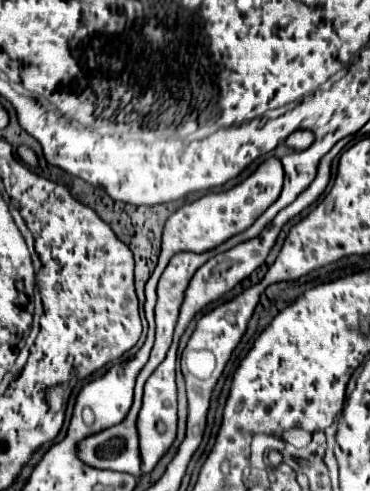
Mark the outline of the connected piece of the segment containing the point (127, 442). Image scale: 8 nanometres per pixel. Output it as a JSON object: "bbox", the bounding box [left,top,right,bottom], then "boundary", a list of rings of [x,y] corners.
{"bbox":[80,373,148,475],"boundary":[[[146,373],[138,375],[134,405],[122,423],[118,423],[116,427],[108,427],[96,435],[90,435],[88,439],[84,439],[80,443],[80,457],[82,457],[82,461],[86,461],[86,465],[92,465],[96,469],[110,469],[110,471],[122,471],[122,473],[138,475],[138,471],[140,471],[140,441],[138,441],[136,419],[138,419],[138,411],[142,407],[142,387],[144,387],[146,379],[148,379]]]}

